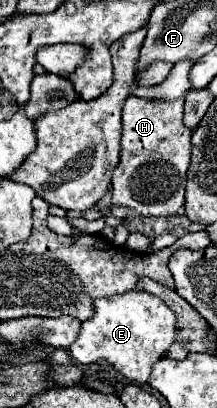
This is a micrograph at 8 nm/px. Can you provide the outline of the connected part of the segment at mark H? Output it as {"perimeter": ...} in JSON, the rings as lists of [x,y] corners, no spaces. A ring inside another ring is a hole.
{"perimeter":[[[128,95],[122,109],[122,141],[120,163],[112,173],[112,203],[126,205],[140,215],[176,215],[184,205],[186,171],[190,165],[190,131],[182,123],[184,97],[178,101],[156,101]]]}

